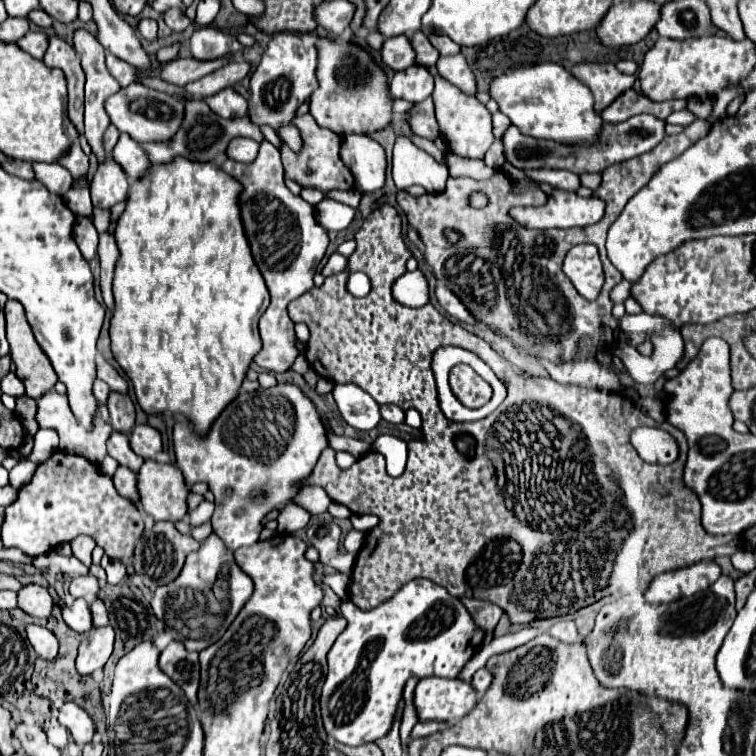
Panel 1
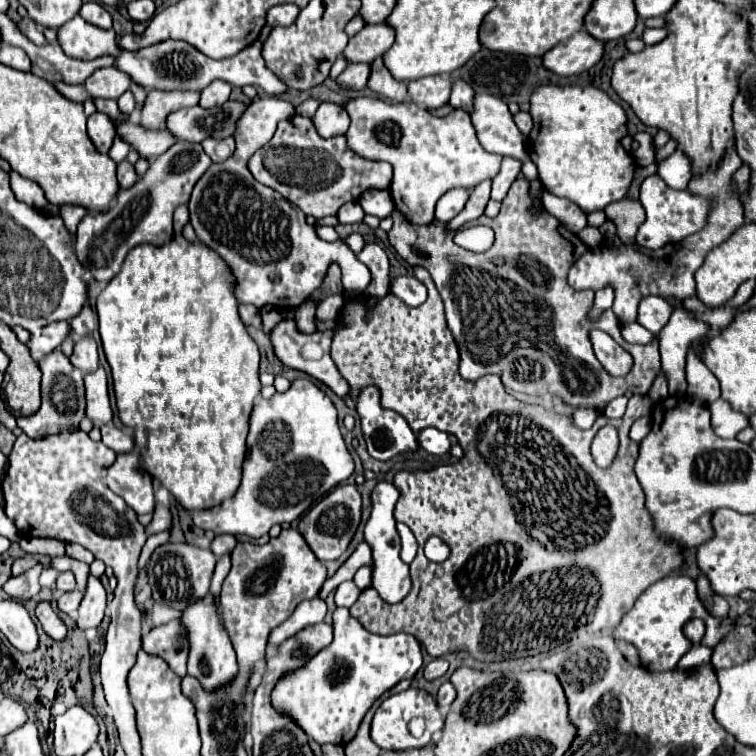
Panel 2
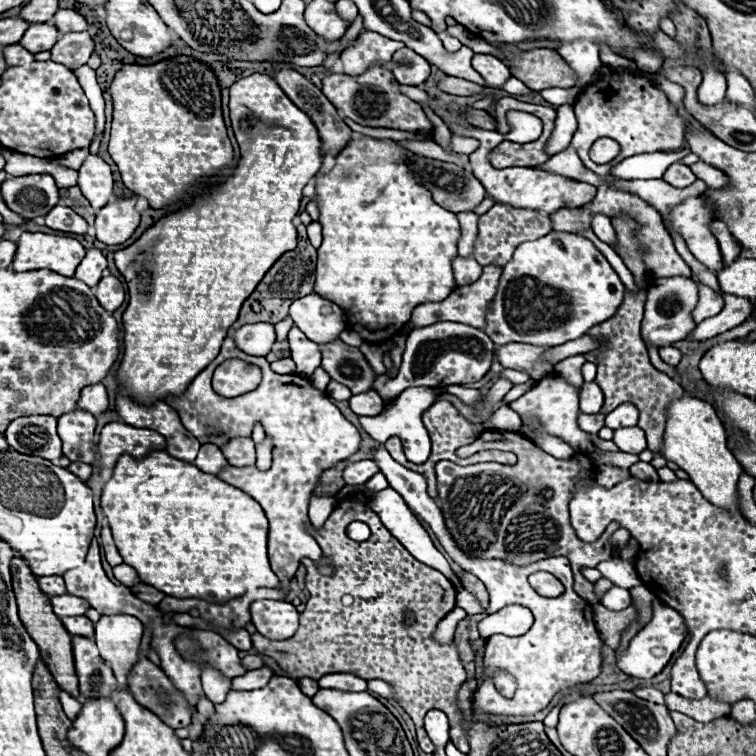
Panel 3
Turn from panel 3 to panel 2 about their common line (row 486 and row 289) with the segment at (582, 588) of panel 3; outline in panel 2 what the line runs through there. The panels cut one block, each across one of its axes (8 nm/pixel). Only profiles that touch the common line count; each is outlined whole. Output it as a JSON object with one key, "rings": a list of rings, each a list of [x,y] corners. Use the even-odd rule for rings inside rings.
{"rings":[[[518,176],[508,190],[506,198],[502,200],[502,210],[498,216],[488,218],[480,216],[474,224],[486,224],[496,232],[494,246],[488,252],[476,254],[460,248],[452,240],[452,232],[446,230],[446,222],[432,220],[428,226],[416,226],[400,214],[400,210],[394,208],[392,218],[394,226],[388,232],[390,244],[400,250],[402,258],[410,266],[424,266],[442,300],[444,300],[444,310],[446,310],[446,322],[448,328],[452,330],[452,336],[458,344],[460,352],[460,376],[466,380],[478,380],[484,374],[498,374],[504,382],[506,388],[516,390],[516,392],[526,392],[526,394],[536,394],[542,396],[546,392],[560,396],[566,404],[570,406],[584,406],[584,408],[594,408],[602,414],[604,406],[626,392],[630,394],[648,394],[654,378],[660,374],[660,356],[658,356],[658,336],[646,346],[636,346],[628,344],[622,334],[620,334],[620,322],[614,316],[612,310],[606,310],[598,320],[590,322],[588,320],[588,310],[592,306],[592,292],[578,292],[572,290],[566,282],[566,274],[576,260],[574,256],[574,242],[564,236],[564,226],[558,218],[548,214],[546,210],[534,214],[532,212],[532,198],[528,194],[530,182],[524,176]],[[412,246],[428,252],[428,260],[412,254]],[[494,258],[504,258],[504,264],[492,264]],[[590,330],[602,330],[610,334],[620,346],[626,348],[634,356],[634,366],[626,376],[610,376],[602,368],[602,364],[596,360],[590,344]]]}

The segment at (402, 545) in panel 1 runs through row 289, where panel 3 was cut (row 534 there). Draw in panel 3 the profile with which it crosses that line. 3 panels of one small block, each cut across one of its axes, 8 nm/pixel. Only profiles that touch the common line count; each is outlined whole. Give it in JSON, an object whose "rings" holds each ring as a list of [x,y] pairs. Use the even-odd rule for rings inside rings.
{"rings":[[[346,498],[346,500],[338,502],[338,506],[334,508],[334,512],[330,514],[330,518],[326,520],[326,524],[320,530],[314,530],[312,524],[308,526],[308,530],[320,544],[326,560],[332,562],[334,572],[332,572],[332,576],[324,576],[324,574],[320,574],[320,570],[314,562],[302,560],[302,564],[308,568],[306,588],[310,592],[310,598],[306,602],[304,612],[300,614],[298,632],[288,640],[268,640],[258,632],[250,632],[254,650],[274,658],[278,662],[280,670],[288,678],[294,678],[294,680],[298,680],[298,678],[320,680],[324,674],[334,674],[334,672],[350,672],[364,680],[374,680],[374,678],[386,680],[394,686],[400,706],[414,720],[418,744],[426,754],[434,752],[434,744],[430,742],[430,738],[424,732],[424,716],[432,708],[446,712],[446,716],[450,720],[450,740],[454,742],[454,746],[458,746],[460,752],[468,754],[468,730],[464,726],[466,722],[462,718],[462,712],[458,710],[458,690],[460,690],[462,682],[466,680],[466,672],[462,668],[456,644],[440,646],[430,640],[430,634],[434,632],[436,624],[448,612],[452,612],[456,606],[456,590],[454,590],[452,582],[448,582],[434,568],[428,568],[426,564],[414,560],[410,556],[410,552],[384,528],[378,514],[372,512],[364,504],[364,500]],[[350,522],[368,524],[372,530],[372,536],[366,542],[350,540],[346,536],[346,528]],[[406,610],[412,610],[416,616],[416,622],[408,628],[402,624],[402,616]]]}

